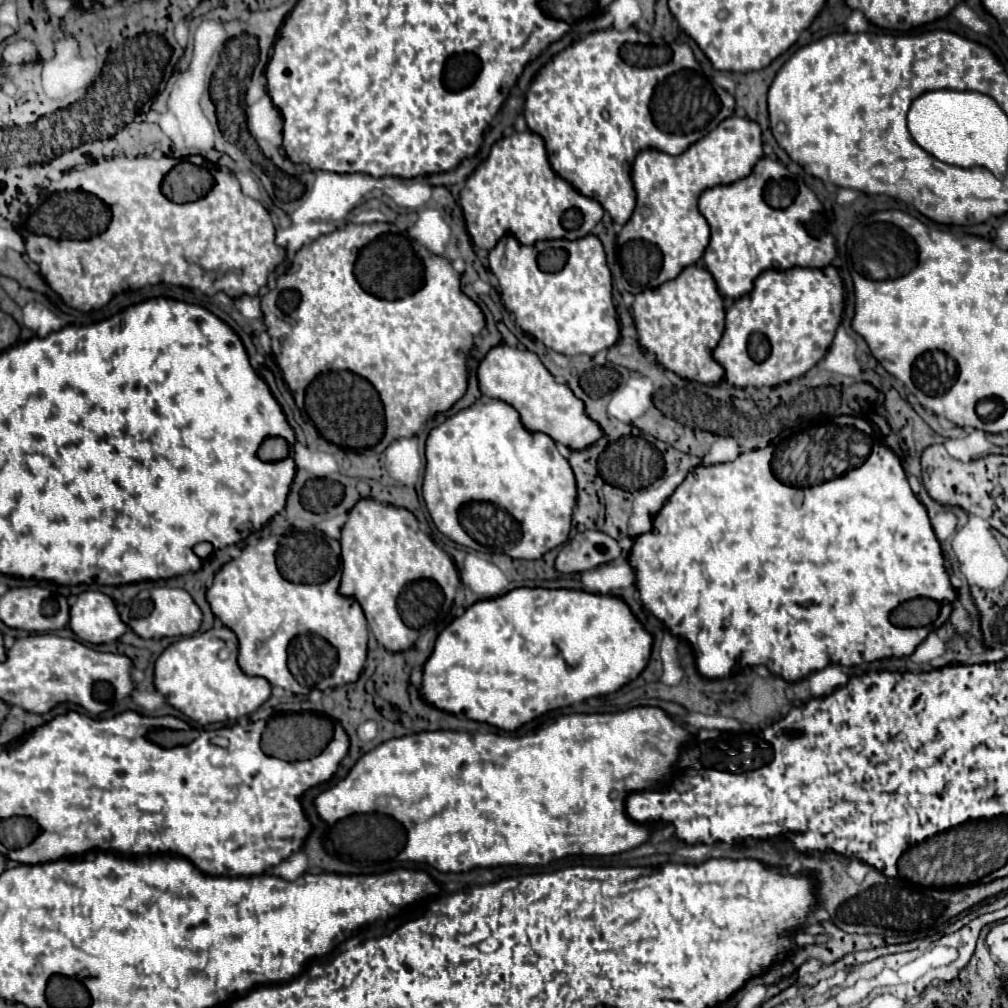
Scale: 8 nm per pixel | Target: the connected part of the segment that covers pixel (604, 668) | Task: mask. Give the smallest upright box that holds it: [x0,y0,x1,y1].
[421,587,653,731]

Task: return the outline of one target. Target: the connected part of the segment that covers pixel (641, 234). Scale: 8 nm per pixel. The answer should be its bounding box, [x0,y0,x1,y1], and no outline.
[617,117,761,289]

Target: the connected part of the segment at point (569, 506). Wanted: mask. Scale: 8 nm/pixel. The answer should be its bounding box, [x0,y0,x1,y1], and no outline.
[423,399,577,559]

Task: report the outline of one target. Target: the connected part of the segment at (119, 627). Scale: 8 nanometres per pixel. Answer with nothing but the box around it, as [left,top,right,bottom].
[69,591,127,645]

